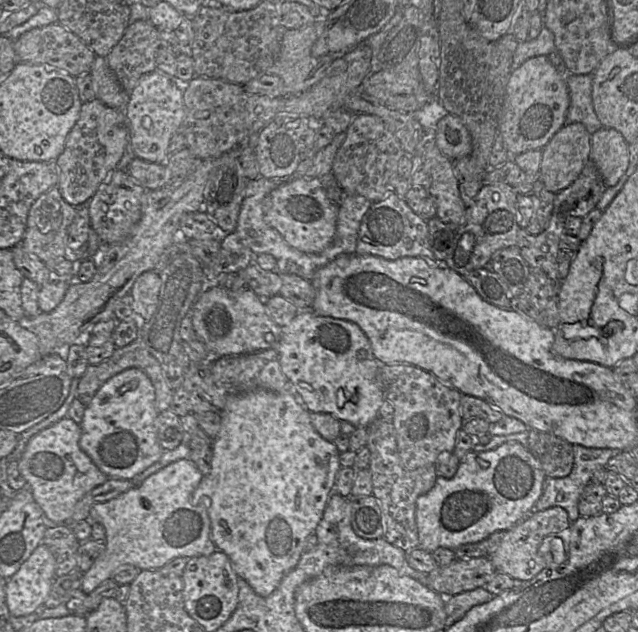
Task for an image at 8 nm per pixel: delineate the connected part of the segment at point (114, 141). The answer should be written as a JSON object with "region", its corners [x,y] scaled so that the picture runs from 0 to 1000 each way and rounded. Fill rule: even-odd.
{"region":[[[149,155],[129,163],[124,187],[111,204],[99,241],[86,253],[91,264],[89,299],[114,328],[136,323],[158,290],[182,267],[202,222],[194,176],[174,171]]]}

